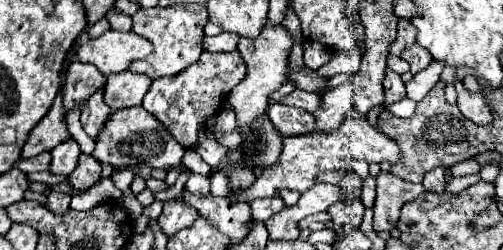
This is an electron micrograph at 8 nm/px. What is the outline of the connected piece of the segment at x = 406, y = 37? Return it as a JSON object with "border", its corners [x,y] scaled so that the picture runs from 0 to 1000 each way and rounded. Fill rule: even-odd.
{"border":[[[807,72],[791,80],[791,144],[787,144],[787,160],[779,168],[779,184],[775,184],[775,216],[779,216],[779,224],[795,224],[795,208],[799,208],[803,192],[819,184],[823,168],[827,168],[827,112],[819,104],[819,88],[807,80]]]}

